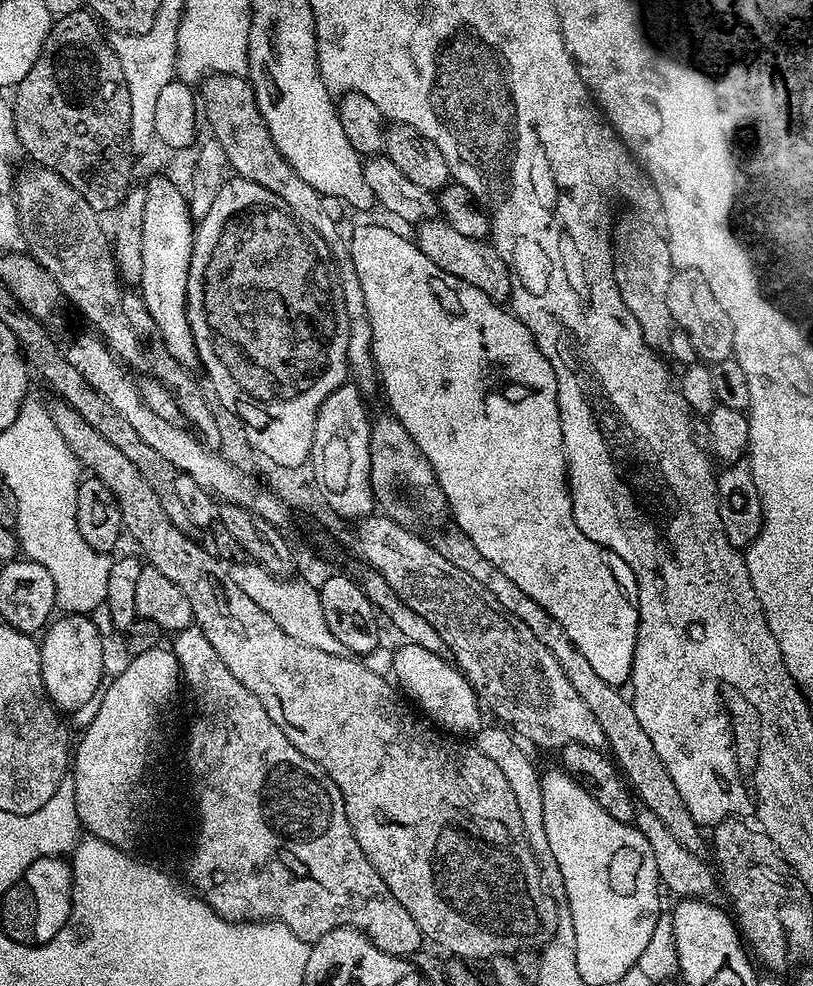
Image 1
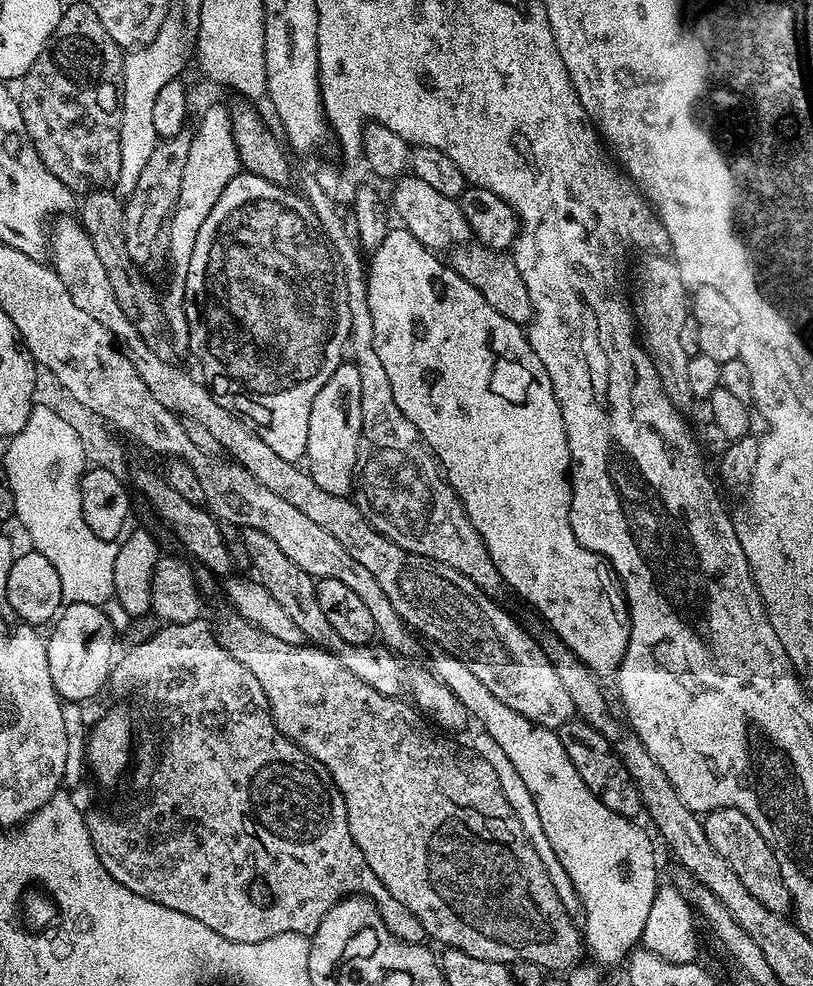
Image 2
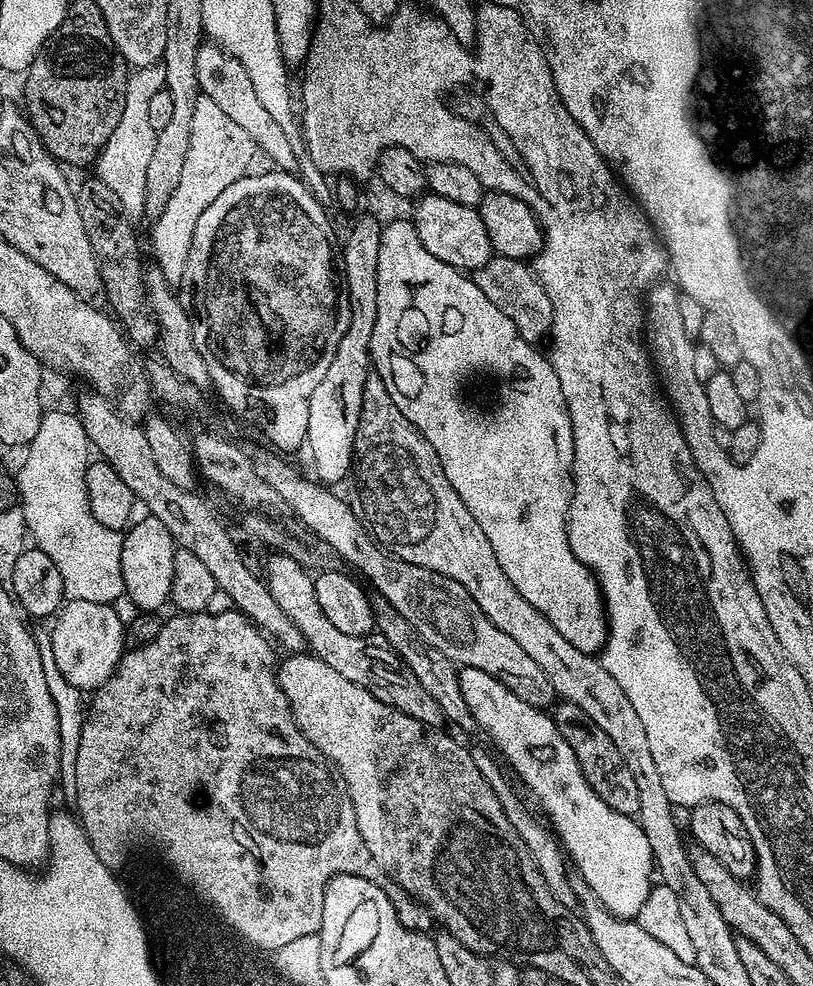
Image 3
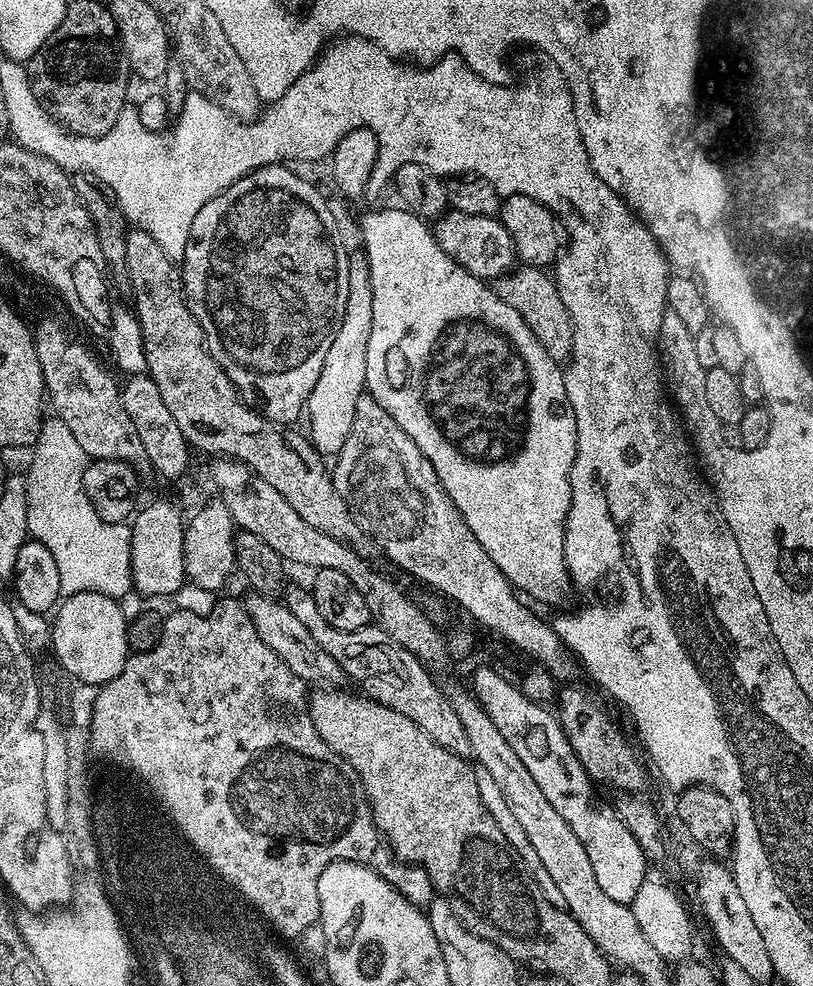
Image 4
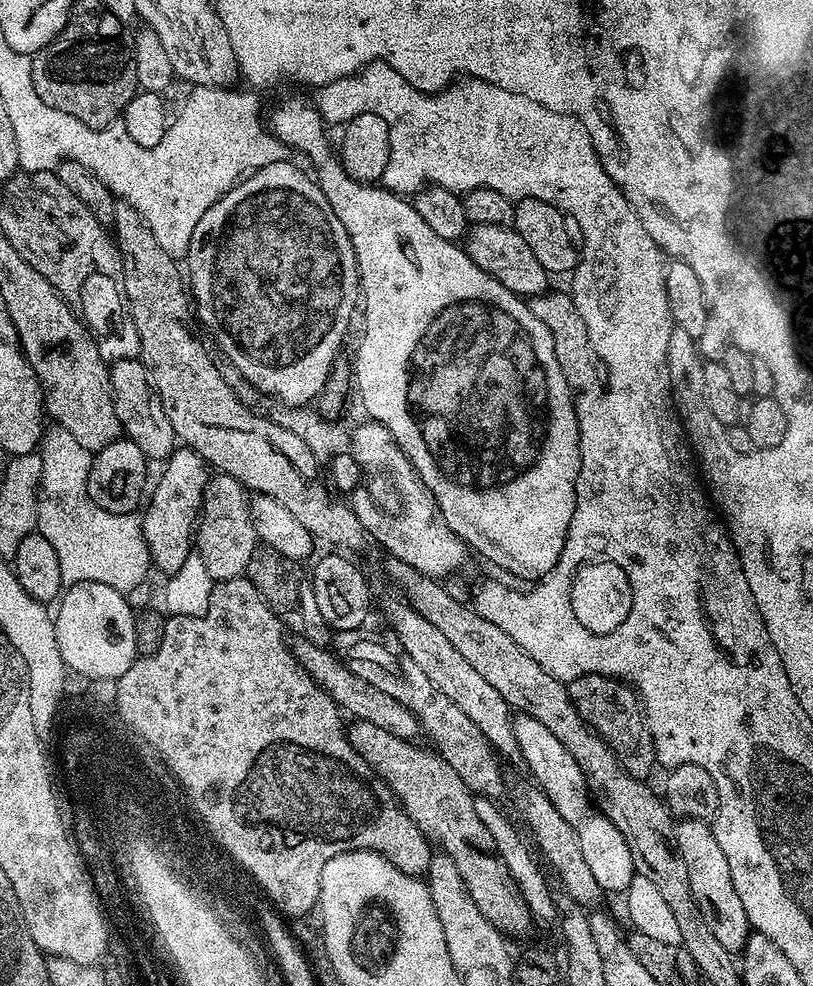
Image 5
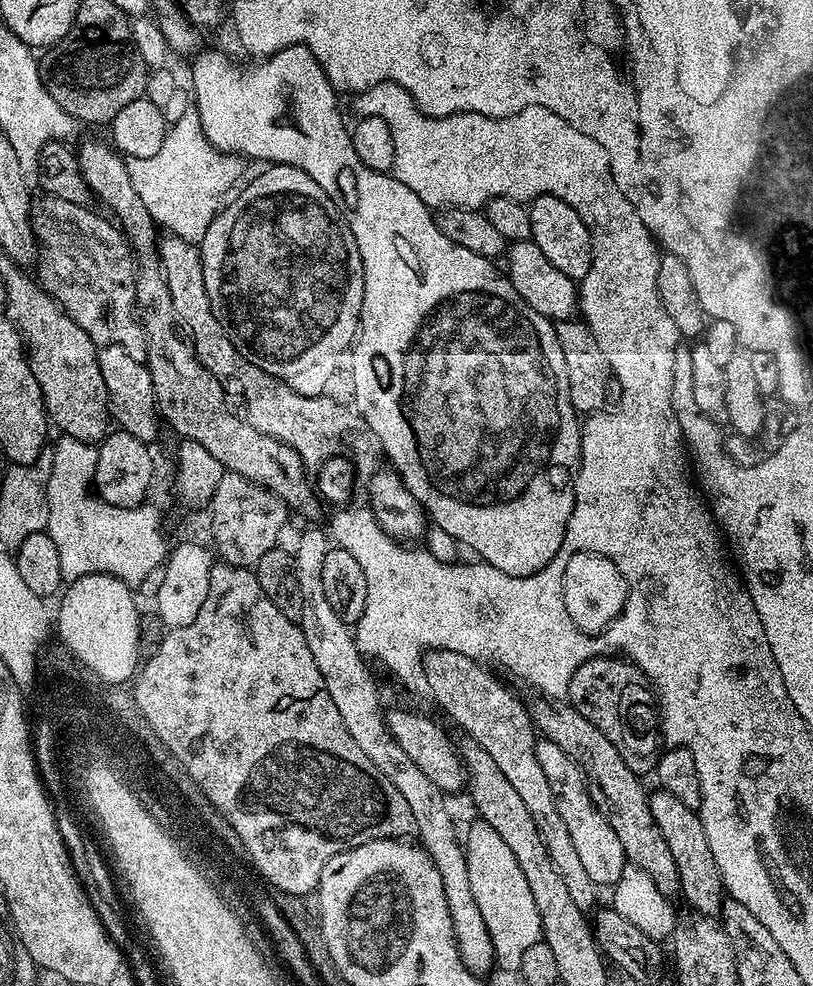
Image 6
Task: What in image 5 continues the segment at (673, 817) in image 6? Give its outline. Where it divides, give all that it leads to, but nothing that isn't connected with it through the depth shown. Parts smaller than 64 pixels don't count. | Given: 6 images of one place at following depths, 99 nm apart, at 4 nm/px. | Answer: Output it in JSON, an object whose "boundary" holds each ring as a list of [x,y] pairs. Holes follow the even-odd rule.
{"boundary":[[[681,819],[676,824],[676,845],[686,865],[686,874],[690,877],[690,894],[694,894],[694,902],[702,918],[706,918],[706,926],[710,926],[714,938],[718,938],[728,952],[743,952],[750,925],[746,910],[742,907],[742,898],[738,898],[738,890],[734,890],[734,878],[730,878],[730,862],[726,862],[726,854],[722,854],[722,846],[718,846],[711,823],[707,820]]]}

